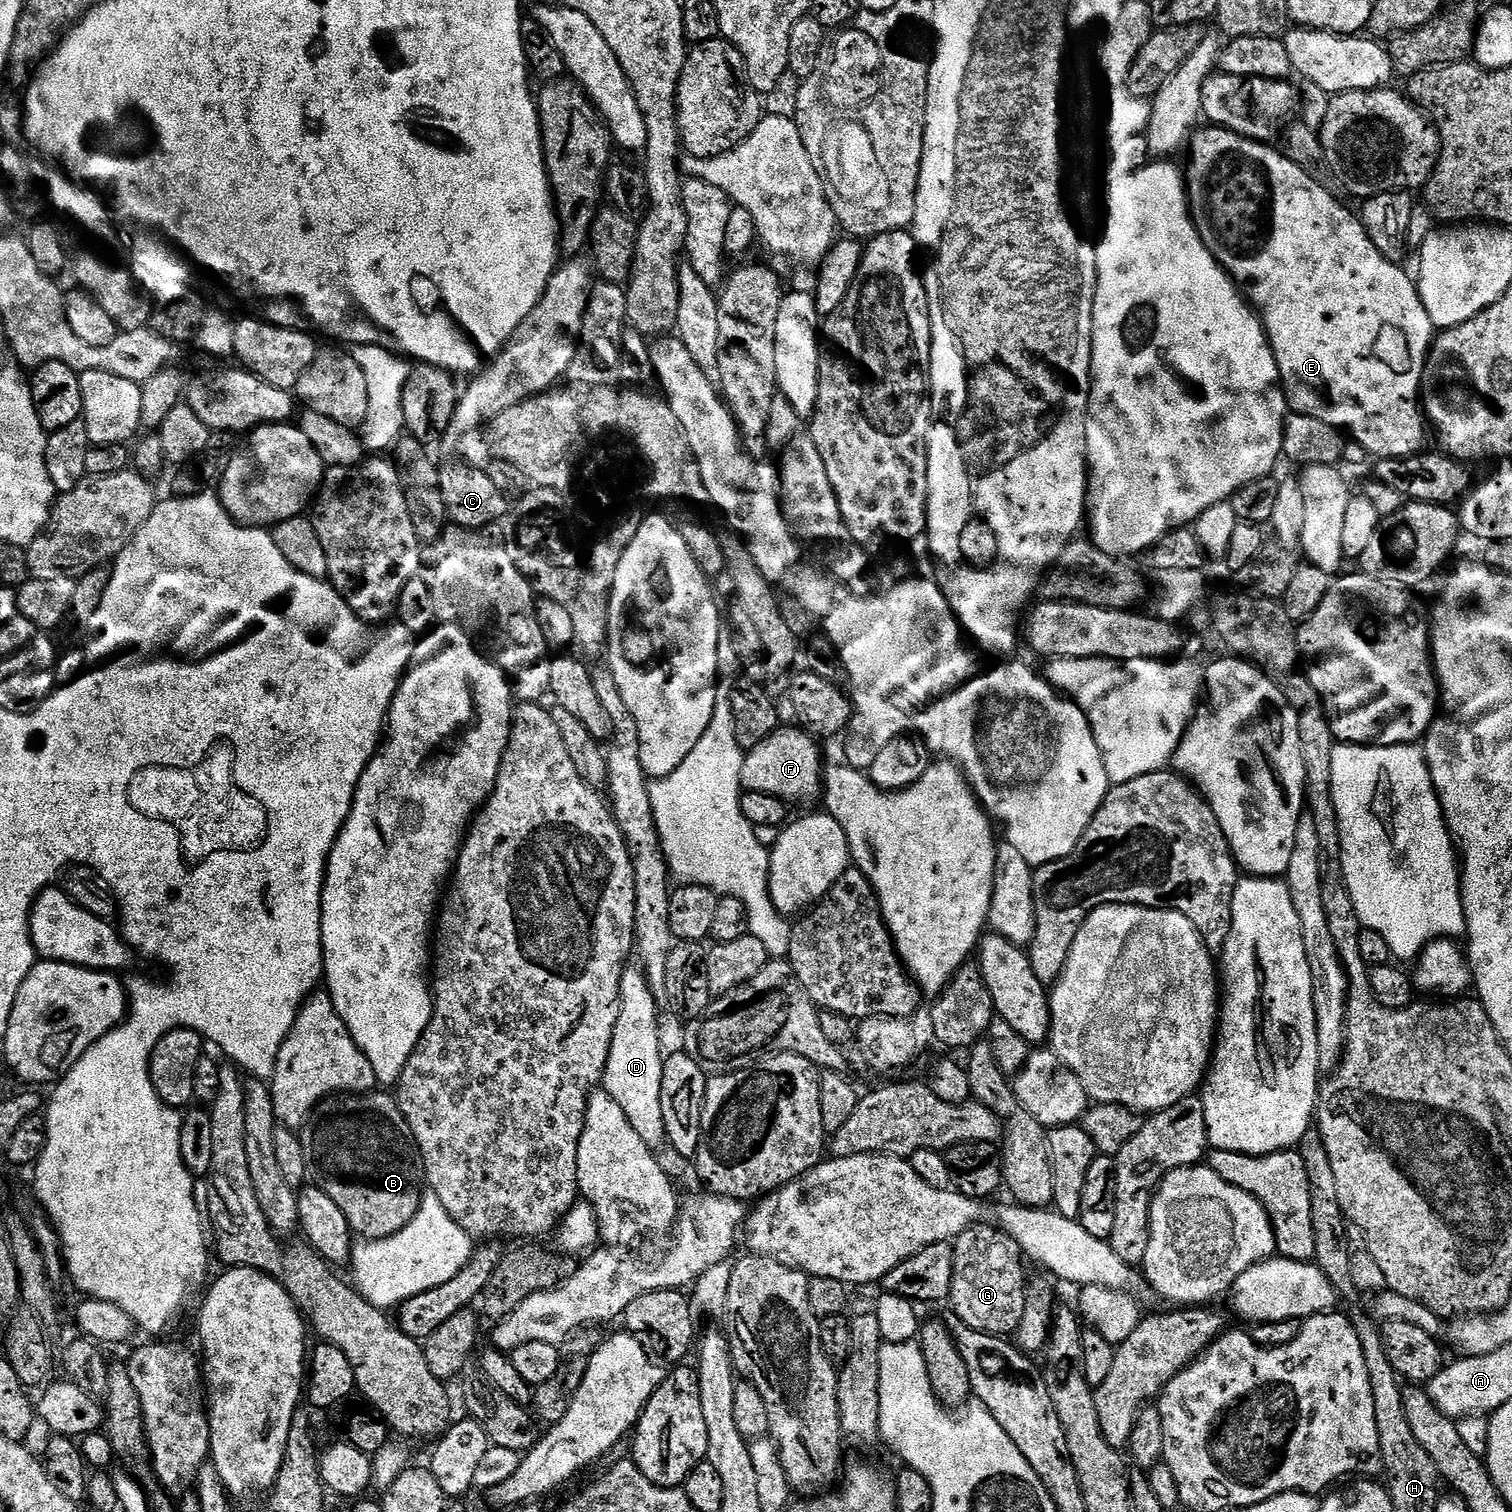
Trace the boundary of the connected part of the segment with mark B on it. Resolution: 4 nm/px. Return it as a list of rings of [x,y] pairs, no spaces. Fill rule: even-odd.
[[[387,1091],[328,1096],[299,1129],[311,1183],[334,1198],[342,1214],[346,1214],[346,1222],[350,1222],[353,1233],[364,1240],[390,1238],[405,1228],[418,1212],[422,1189],[426,1184],[424,1159],[420,1157],[414,1134],[396,1104],[395,1095],[388,1093],[387,1096],[384,1092]]]

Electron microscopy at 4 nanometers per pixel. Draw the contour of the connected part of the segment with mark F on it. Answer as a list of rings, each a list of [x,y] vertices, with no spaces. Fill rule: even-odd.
[[[781,726],[758,746],[747,749],[740,771],[740,787],[744,792],[774,794],[789,805],[812,804],[821,799],[824,790],[826,763],[820,757],[817,737],[809,736],[799,726]]]

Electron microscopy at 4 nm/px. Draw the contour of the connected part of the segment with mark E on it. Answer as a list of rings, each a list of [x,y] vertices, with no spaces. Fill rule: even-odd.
[[[1204,126],[1193,135],[1188,152],[1188,168],[1186,167],[1186,187],[1188,189],[1188,205],[1192,209],[1192,217],[1196,228],[1200,231],[1208,248],[1216,255],[1216,261],[1228,271],[1242,289],[1247,301],[1253,309],[1258,310],[1260,321],[1264,324],[1264,332],[1268,335],[1270,346],[1274,350],[1274,358],[1278,362],[1280,382],[1284,386],[1292,412],[1306,414],[1314,418],[1322,418],[1322,422],[1335,424],[1351,439],[1356,440],[1373,457],[1415,456],[1425,451],[1424,428],[1426,432],[1426,412],[1422,407],[1422,385],[1424,369],[1428,367],[1428,354],[1432,350],[1434,329],[1430,322],[1430,314],[1426,314],[1426,306],[1420,301],[1420,290],[1415,279],[1412,280],[1400,269],[1395,260],[1388,260],[1374,246],[1364,229],[1364,221],[1355,211],[1351,212],[1339,199],[1321,186],[1302,166],[1280,152],[1271,143],[1262,140],[1251,140],[1240,132],[1231,132],[1225,128]]]

